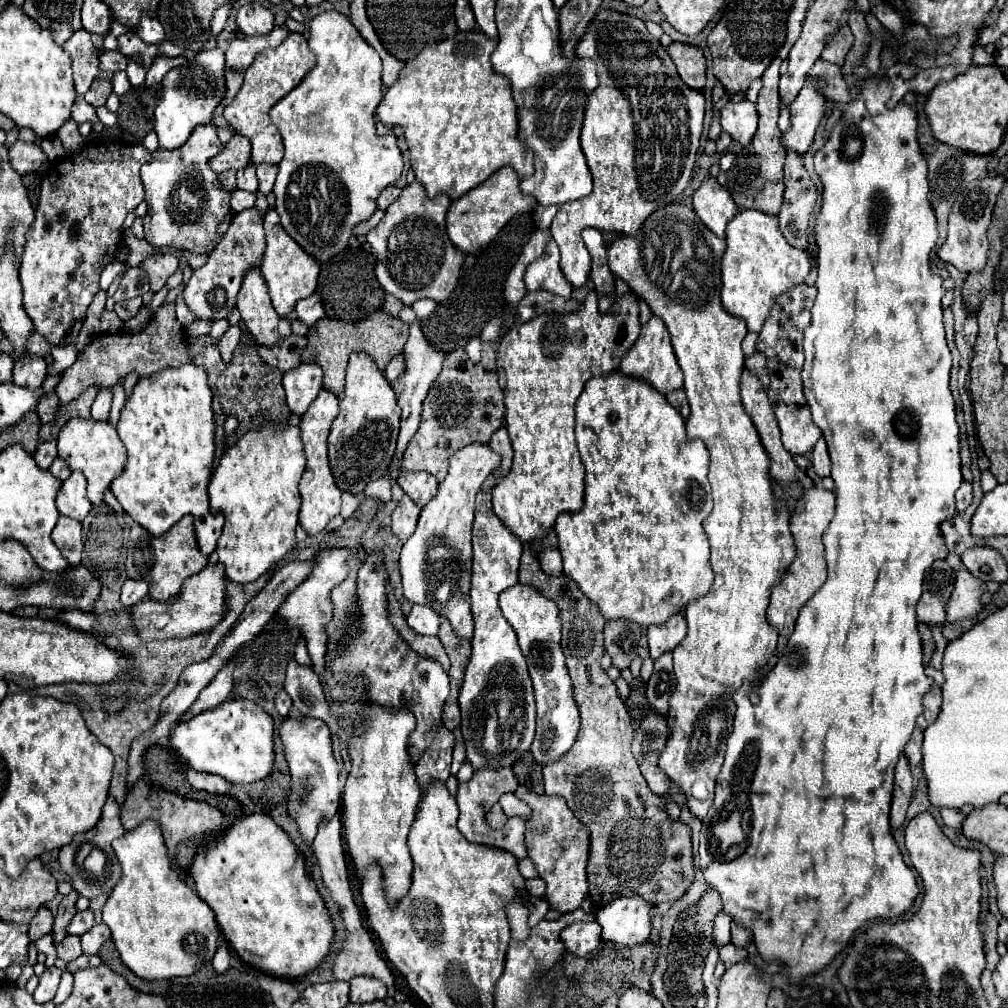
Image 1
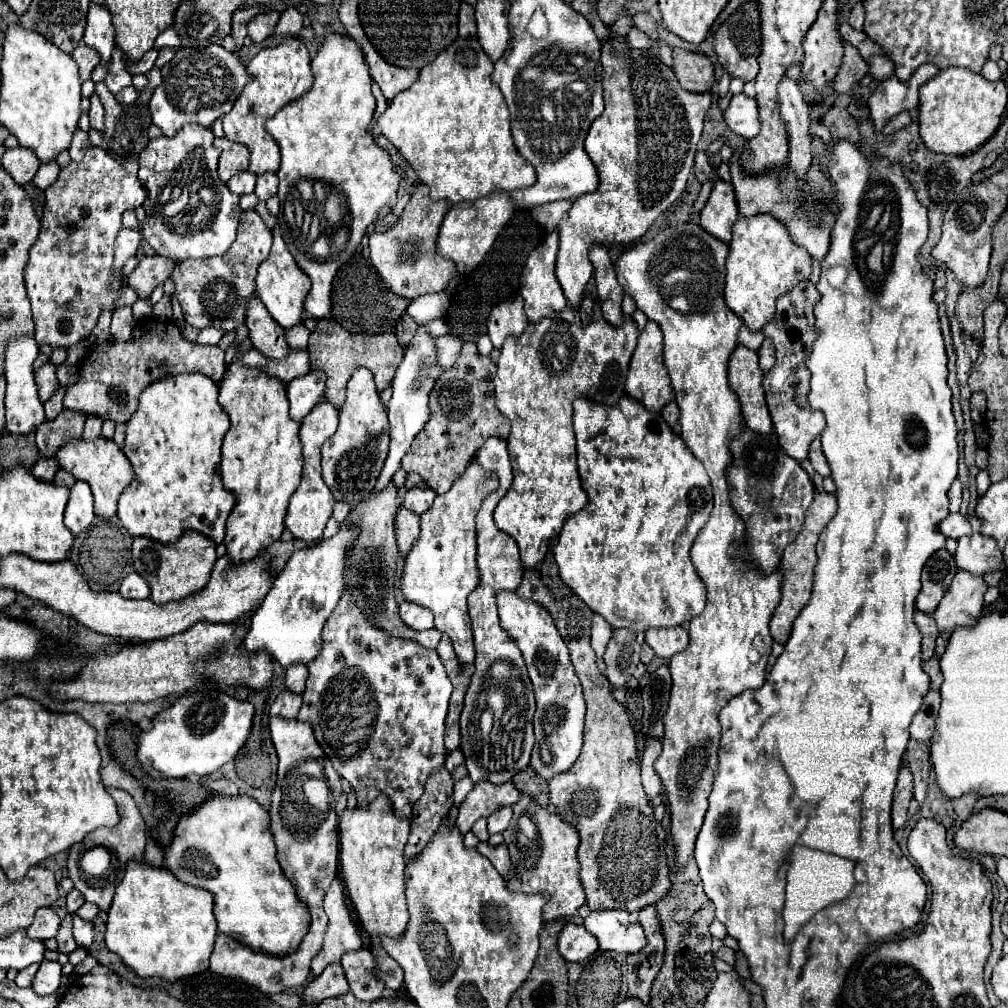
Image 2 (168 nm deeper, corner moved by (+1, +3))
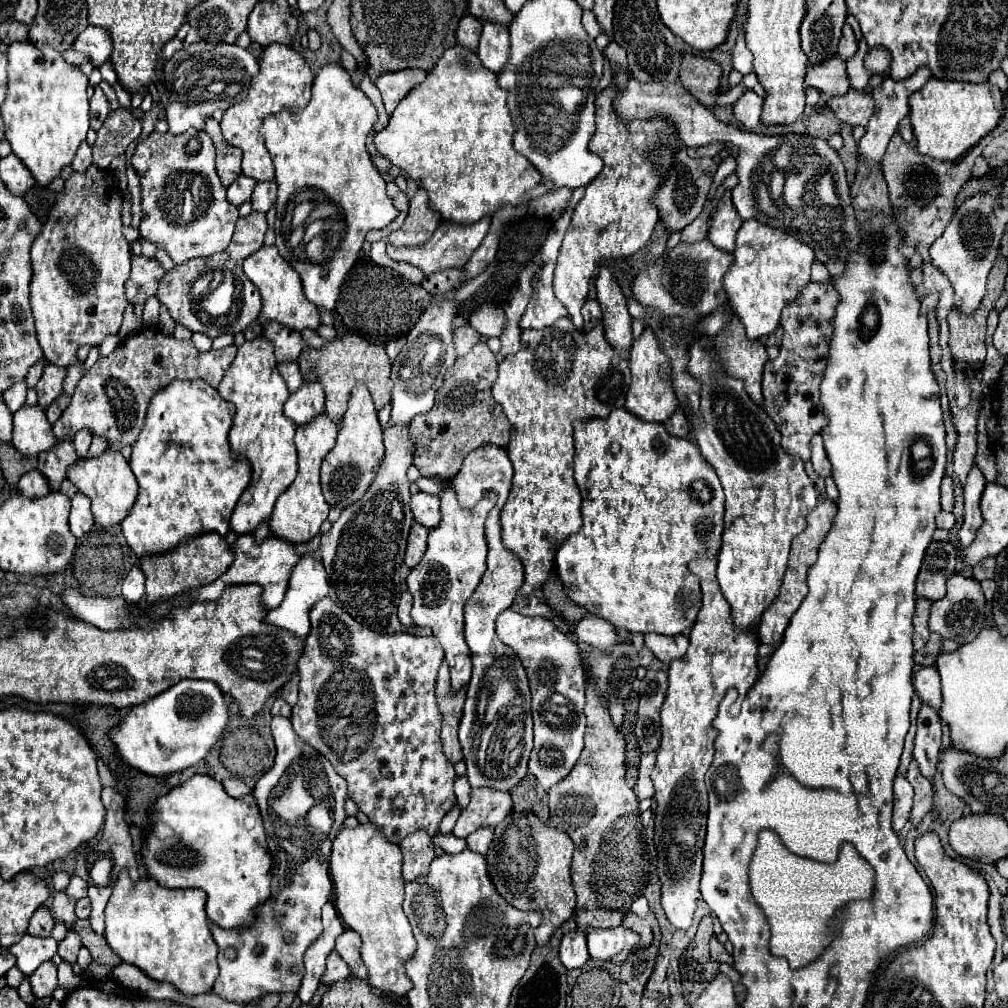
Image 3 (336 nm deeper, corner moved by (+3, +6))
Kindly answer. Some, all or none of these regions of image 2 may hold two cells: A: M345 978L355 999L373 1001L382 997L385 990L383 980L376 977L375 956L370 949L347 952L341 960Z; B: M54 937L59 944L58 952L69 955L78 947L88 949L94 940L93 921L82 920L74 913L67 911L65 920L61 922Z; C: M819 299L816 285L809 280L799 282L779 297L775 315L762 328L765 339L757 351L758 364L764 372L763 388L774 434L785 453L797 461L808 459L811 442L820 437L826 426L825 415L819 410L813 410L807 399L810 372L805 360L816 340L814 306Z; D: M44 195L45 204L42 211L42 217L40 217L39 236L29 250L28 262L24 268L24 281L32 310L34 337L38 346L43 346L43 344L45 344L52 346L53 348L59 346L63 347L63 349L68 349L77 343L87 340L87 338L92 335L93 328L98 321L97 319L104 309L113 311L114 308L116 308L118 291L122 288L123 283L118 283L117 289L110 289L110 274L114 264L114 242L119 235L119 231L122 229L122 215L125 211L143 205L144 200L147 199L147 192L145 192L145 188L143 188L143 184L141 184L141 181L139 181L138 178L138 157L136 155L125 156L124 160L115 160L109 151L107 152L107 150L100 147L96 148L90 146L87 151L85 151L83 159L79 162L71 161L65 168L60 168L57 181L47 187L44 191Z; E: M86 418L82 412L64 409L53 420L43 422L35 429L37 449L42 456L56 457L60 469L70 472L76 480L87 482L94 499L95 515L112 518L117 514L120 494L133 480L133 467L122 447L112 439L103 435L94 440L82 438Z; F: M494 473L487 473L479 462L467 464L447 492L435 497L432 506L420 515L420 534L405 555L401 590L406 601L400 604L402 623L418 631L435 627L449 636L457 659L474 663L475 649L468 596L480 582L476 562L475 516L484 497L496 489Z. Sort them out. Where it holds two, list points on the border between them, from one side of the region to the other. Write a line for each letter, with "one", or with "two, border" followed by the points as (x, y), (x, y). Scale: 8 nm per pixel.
A: one
B: two, border (74, 914), (71, 918), (71, 932), (74, 942), (78, 946)
C: two, border (765, 338), (768, 338), (774, 347), (775, 361), (770, 369), (764, 373)
D: one
E: two, border (81, 437), (77, 436), (69, 439), (55, 453), (56, 456)
F: two, border (406, 601), (413, 601), (425, 606), (433, 614), (434, 626)

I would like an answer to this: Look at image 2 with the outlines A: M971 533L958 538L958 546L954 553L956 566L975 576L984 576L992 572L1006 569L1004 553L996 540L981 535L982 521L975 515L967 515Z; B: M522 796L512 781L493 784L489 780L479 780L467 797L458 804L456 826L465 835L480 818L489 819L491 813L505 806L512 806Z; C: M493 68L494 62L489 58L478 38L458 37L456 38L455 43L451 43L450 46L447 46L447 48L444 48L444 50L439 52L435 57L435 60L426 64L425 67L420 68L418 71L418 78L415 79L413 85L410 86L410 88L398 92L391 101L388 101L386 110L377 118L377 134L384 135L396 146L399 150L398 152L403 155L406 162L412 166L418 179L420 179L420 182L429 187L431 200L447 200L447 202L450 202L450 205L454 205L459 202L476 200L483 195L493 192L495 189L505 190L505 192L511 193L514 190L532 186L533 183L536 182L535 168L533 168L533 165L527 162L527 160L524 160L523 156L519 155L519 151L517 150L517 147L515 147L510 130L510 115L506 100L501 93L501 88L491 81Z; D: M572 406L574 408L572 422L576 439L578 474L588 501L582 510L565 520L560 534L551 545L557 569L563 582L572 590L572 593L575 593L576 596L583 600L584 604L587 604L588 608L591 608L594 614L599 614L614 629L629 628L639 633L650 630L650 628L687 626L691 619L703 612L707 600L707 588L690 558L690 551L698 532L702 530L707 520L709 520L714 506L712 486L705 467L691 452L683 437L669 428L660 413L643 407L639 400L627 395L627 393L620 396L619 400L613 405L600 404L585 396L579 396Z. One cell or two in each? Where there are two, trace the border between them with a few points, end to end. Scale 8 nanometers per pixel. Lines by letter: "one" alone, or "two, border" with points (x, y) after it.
A: one
B: one
C: one
D: one

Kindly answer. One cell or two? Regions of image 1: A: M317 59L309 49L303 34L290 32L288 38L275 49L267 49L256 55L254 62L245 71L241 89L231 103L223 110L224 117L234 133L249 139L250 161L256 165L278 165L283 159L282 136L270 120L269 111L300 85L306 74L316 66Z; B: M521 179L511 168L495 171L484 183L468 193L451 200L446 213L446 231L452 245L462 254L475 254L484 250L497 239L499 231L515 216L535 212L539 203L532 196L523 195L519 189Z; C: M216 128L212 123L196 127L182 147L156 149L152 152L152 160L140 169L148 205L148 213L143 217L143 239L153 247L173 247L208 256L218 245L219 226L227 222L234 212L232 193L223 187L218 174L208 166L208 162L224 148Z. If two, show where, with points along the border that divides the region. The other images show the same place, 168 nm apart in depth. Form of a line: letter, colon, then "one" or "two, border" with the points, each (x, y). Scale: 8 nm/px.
A: one
B: one
C: one

